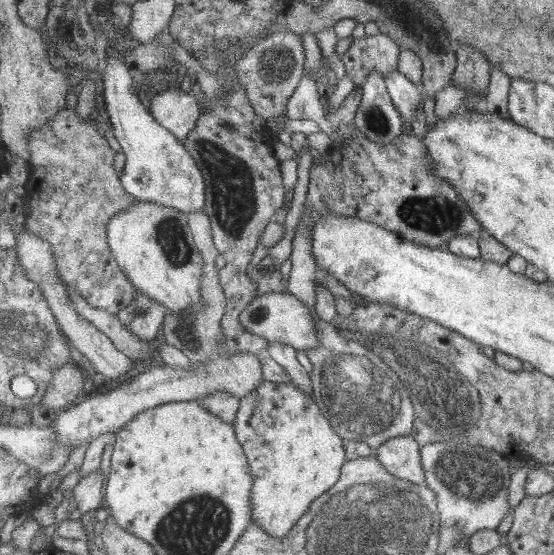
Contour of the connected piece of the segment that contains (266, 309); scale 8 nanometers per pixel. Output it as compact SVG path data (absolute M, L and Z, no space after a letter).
M289 290L267 292L253 299L240 315L245 332L262 337L268 344L281 342L297 351L318 349L319 338L309 306Z

